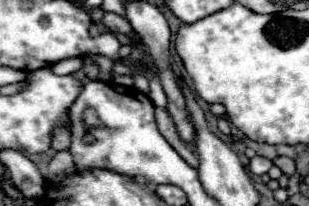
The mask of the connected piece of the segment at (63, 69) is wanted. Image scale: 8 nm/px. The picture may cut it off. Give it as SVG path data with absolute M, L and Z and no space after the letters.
M63 59L63 61L55 63L55 65L51 65L51 71L57 73L57 75L71 75L81 67L83 67L81 59Z

